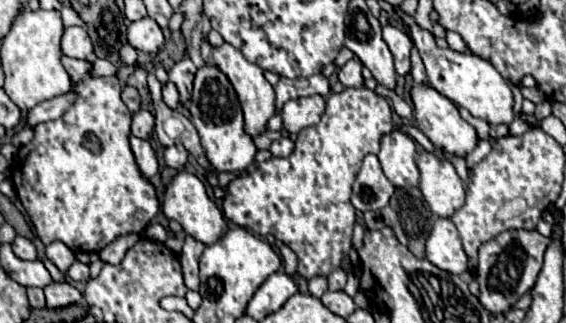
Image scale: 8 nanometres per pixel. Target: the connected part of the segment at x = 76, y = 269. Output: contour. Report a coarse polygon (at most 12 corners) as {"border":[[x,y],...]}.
{"border":[[76,260],[68,276],[72,280],[90,280],[88,264]]}

